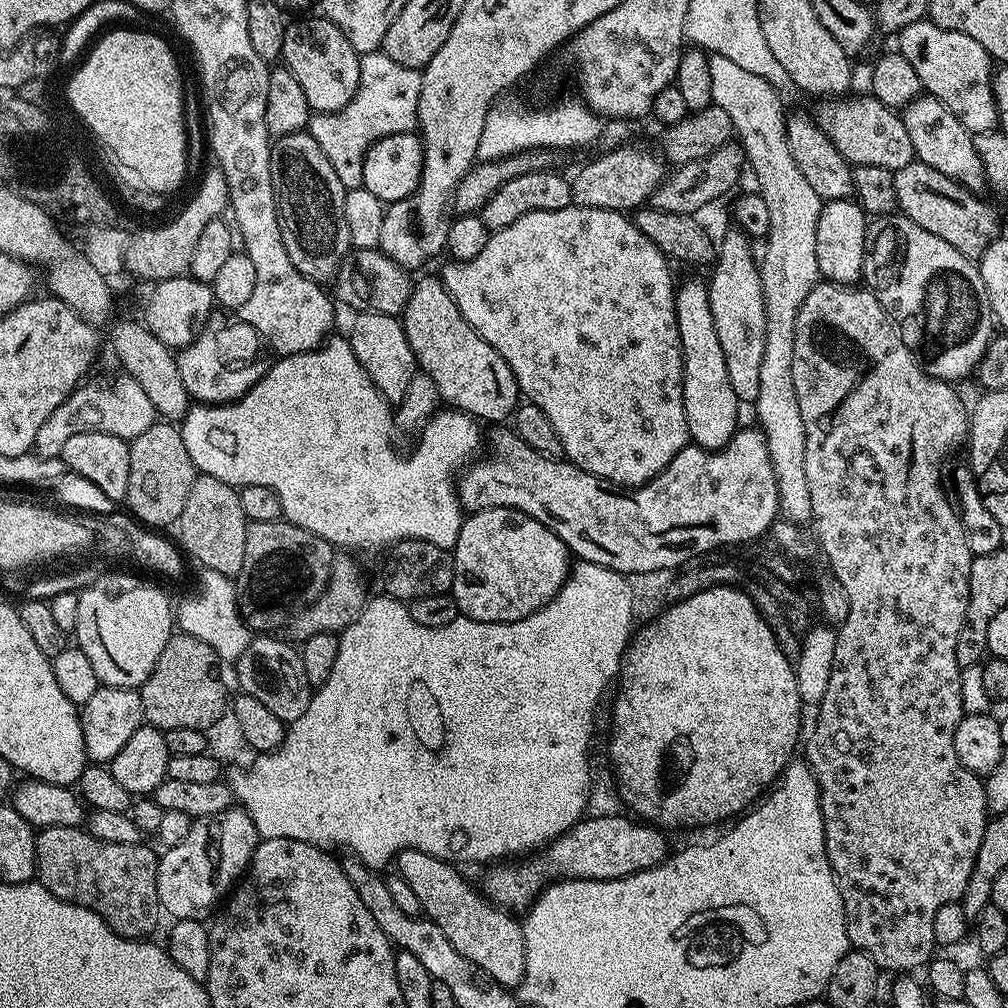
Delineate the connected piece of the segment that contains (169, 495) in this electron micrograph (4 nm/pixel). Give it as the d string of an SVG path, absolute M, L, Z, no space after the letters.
M157 422L150 430L138 434L138 438L130 441L130 486L126 497L127 511L140 524L152 530L164 530L167 524L175 525L182 514L182 506L186 506L186 498L190 498L190 486L194 486L198 473L190 453L186 451L186 442L182 442L179 427L172 422Z

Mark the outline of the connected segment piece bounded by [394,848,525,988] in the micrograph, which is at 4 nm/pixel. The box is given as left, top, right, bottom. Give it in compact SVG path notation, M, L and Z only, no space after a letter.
M404 848L397 853L394 862L396 867L398 866L397 873L417 895L425 917L444 932L444 936L448 938L453 948L472 961L474 965L479 966L500 985L507 988L519 987L525 974L525 940L521 923L518 920L515 921L509 911L490 903L477 889L475 891L455 869L457 867L447 860L434 858L433 855L413 848Z

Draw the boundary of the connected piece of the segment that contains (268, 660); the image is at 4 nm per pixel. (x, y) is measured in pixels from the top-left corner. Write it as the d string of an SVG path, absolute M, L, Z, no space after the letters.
M256 634L243 645L244 653L236 660L236 680L240 683L239 691L243 695L258 698L258 702L262 702L270 714L291 722L306 714L313 689L306 678L306 670L302 670L299 651L278 637L276 634Z

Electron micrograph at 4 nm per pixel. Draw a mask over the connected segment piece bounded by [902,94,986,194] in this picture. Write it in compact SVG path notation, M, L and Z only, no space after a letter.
M922 94L905 106L902 115L919 163L934 166L934 170L946 174L946 178L972 192L983 193L983 188L986 188L984 163L972 141L973 133L968 132L966 126L962 126L962 122L958 122L958 118L954 118L954 114L942 102Z

